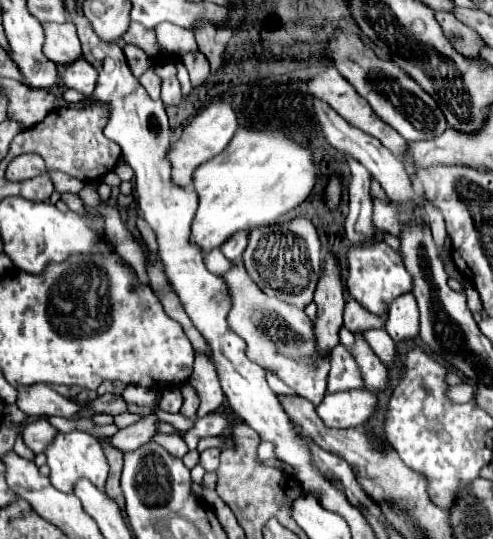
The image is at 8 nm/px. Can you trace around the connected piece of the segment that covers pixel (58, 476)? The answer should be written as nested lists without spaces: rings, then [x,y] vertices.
[[[69,432],[69,434],[57,434],[57,438],[53,440],[53,444],[45,450],[45,456],[47,456],[47,464],[51,468],[51,482],[55,488],[61,488],[61,492],[71,492],[73,494],[73,488],[75,488],[75,482],[81,480],[81,478],[87,478],[91,480],[97,490],[105,492],[105,480],[107,480],[107,474],[109,474],[109,462],[103,454],[103,448],[99,444],[99,440],[87,432]]]

